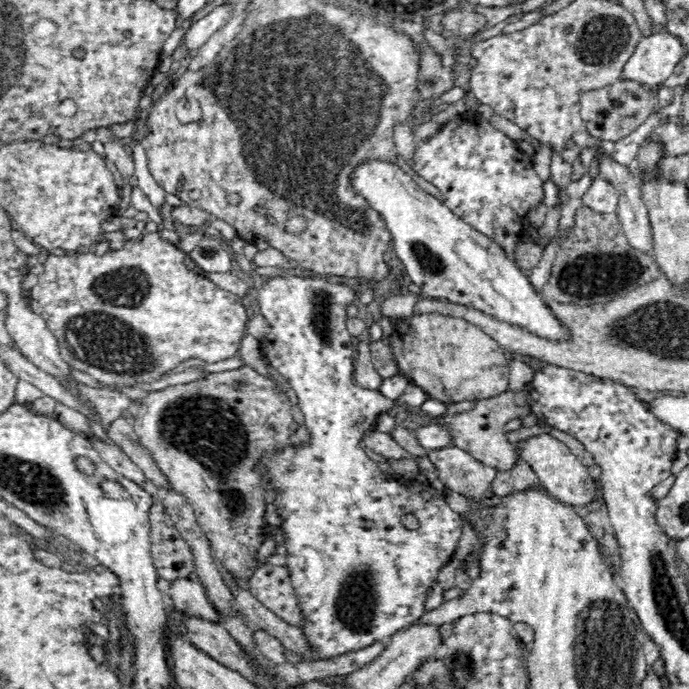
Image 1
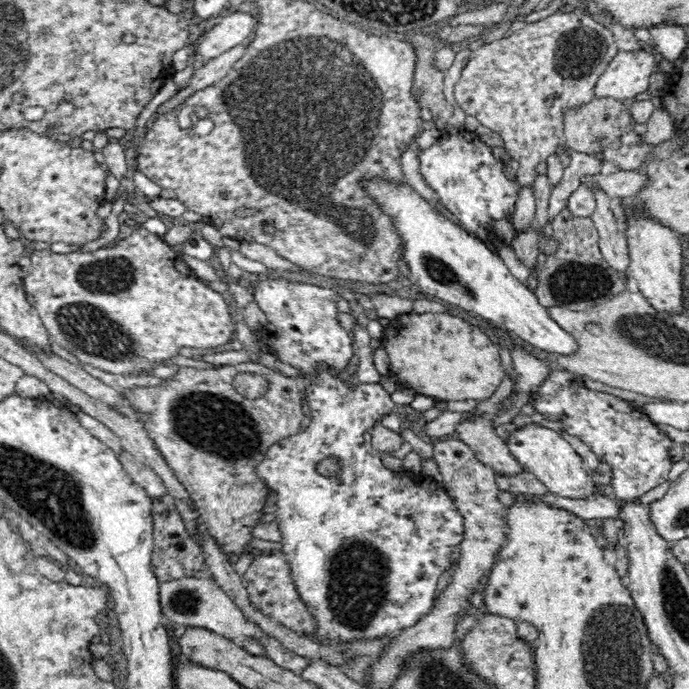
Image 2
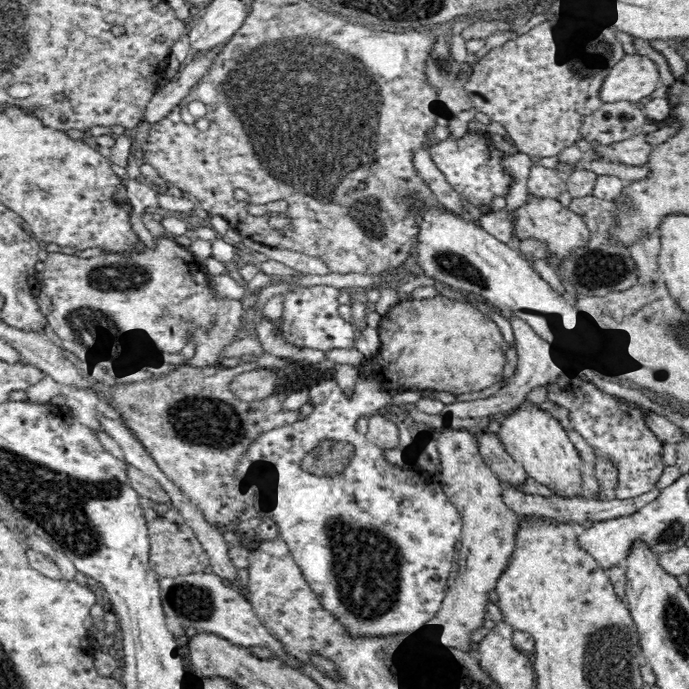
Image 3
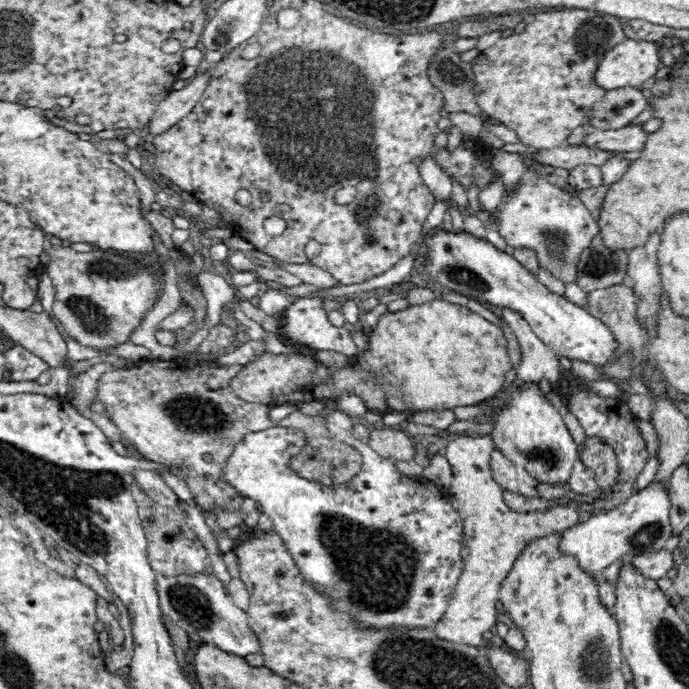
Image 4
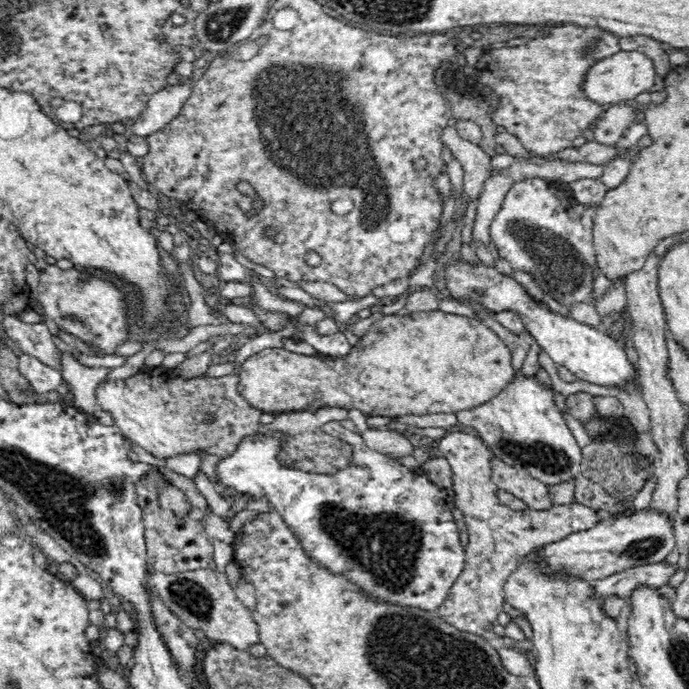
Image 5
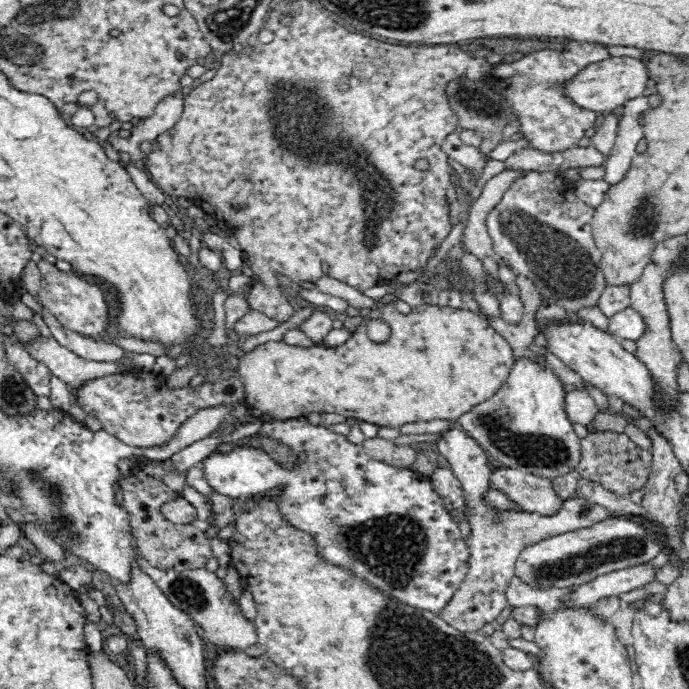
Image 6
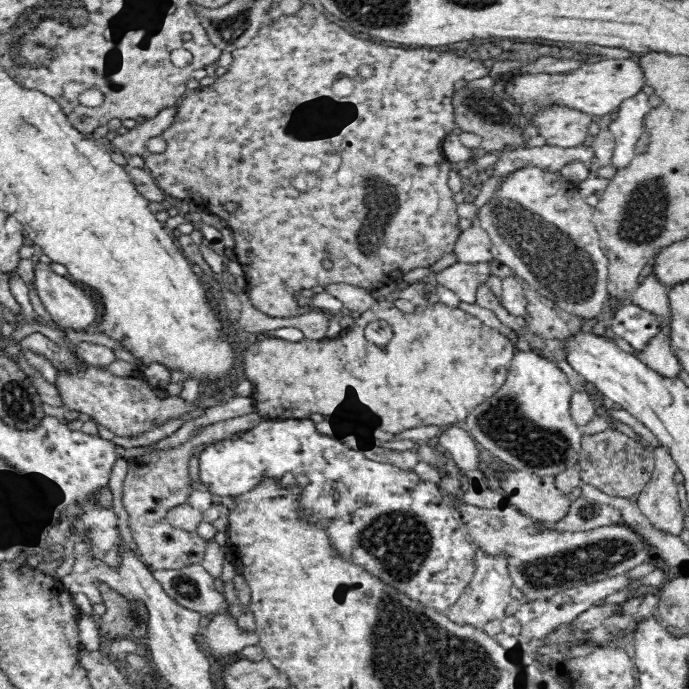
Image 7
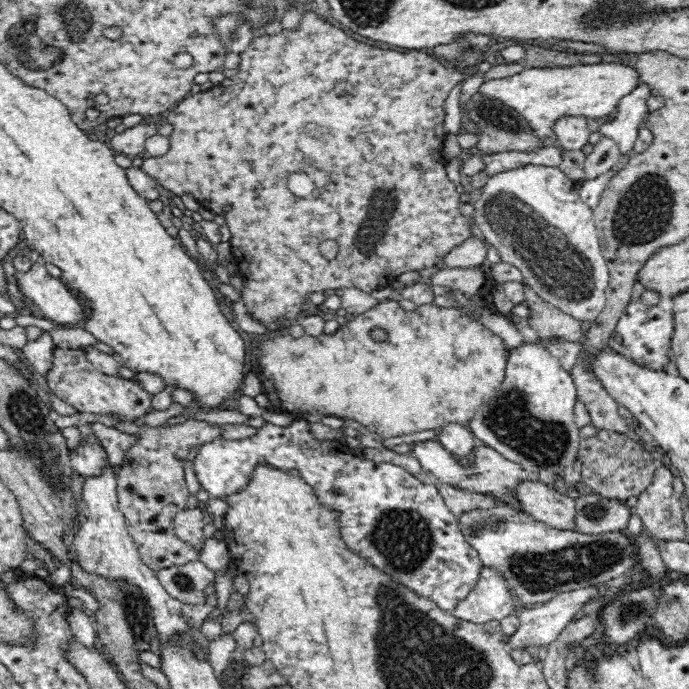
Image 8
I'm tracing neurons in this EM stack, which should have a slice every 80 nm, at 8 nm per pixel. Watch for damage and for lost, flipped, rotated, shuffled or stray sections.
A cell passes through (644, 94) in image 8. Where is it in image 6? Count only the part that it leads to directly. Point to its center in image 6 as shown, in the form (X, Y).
(618, 164)

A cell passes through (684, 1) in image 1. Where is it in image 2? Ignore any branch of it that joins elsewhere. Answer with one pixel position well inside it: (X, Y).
(669, 39)

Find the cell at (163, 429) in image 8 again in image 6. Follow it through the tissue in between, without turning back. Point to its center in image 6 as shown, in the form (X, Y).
(169, 546)

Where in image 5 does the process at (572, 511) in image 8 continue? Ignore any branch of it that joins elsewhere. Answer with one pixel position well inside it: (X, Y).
(533, 493)

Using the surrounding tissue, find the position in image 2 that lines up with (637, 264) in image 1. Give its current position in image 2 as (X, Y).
(612, 270)

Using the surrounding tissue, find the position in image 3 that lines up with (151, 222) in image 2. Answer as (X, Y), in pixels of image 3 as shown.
(168, 222)

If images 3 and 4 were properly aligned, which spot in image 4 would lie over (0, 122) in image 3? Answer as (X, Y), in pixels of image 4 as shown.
(4, 125)

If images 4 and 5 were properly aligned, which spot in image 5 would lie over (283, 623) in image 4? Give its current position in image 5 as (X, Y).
(289, 611)

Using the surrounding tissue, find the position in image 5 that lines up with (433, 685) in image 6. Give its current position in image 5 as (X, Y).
(436, 681)

